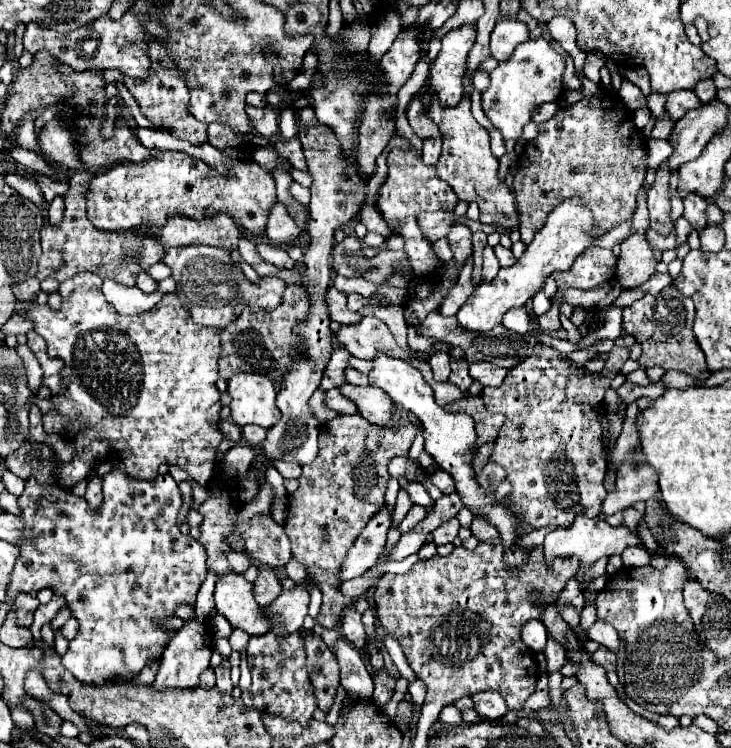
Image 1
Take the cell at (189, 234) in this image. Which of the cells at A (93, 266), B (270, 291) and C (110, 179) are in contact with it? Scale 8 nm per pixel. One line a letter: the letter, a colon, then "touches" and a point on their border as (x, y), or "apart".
A: touches (158, 240)
B: touches (199, 244)
C: touches (205, 218)

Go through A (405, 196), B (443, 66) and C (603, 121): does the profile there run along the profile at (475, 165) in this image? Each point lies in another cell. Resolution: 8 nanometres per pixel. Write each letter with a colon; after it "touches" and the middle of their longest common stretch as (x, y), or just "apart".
A: touches (446, 182)
B: touches (441, 103)
C: touches (517, 207)

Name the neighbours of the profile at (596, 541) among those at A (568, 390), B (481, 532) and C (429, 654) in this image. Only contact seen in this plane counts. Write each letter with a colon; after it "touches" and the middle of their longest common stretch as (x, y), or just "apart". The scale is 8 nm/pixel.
A: touches (571, 524)
B: apart
C: touches (560, 556)

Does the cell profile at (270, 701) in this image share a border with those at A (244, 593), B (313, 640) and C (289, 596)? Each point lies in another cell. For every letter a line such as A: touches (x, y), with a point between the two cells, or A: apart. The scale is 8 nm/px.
A: touches (260, 634)
B: touches (307, 670)
C: touches (283, 634)

